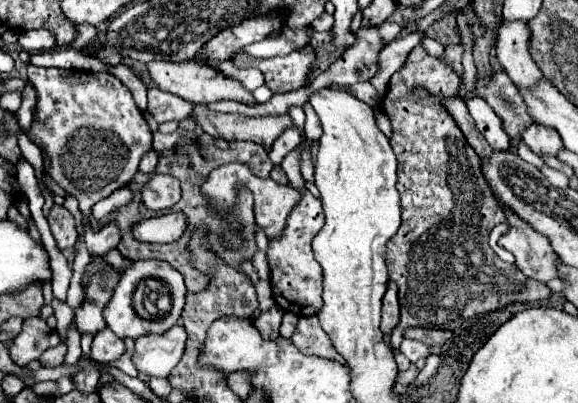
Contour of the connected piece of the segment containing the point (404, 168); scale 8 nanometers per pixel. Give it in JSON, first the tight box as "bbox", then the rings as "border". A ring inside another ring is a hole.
{"bbox":[385,46,551,346],"border":[[[415,46],[401,70],[397,70],[391,76],[389,92],[385,98],[385,114],[391,120],[393,136],[391,136],[391,148],[399,162],[399,192],[403,198],[403,218],[401,228],[397,234],[387,242],[387,268],[389,268],[389,280],[397,284],[399,288],[399,304],[401,315],[397,328],[393,330],[391,346],[399,346],[403,340],[403,328],[413,326],[441,326],[441,330],[455,330],[465,320],[489,314],[495,310],[501,310],[509,304],[531,304],[531,302],[545,302],[551,298],[551,290],[547,284],[539,280],[531,280],[525,274],[519,274],[519,268],[515,264],[503,262],[487,244],[489,232],[505,222],[505,212],[497,204],[495,196],[491,194],[479,166],[479,156],[475,150],[467,144],[465,136],[457,130],[453,118],[439,106],[439,98],[443,96],[457,96],[459,76],[443,66],[437,58],[429,56],[421,46]],[[423,86],[429,88],[435,94],[435,100],[421,100],[411,94],[411,88]],[[425,306],[439,306],[441,318],[431,310],[431,318],[427,316]]]}

